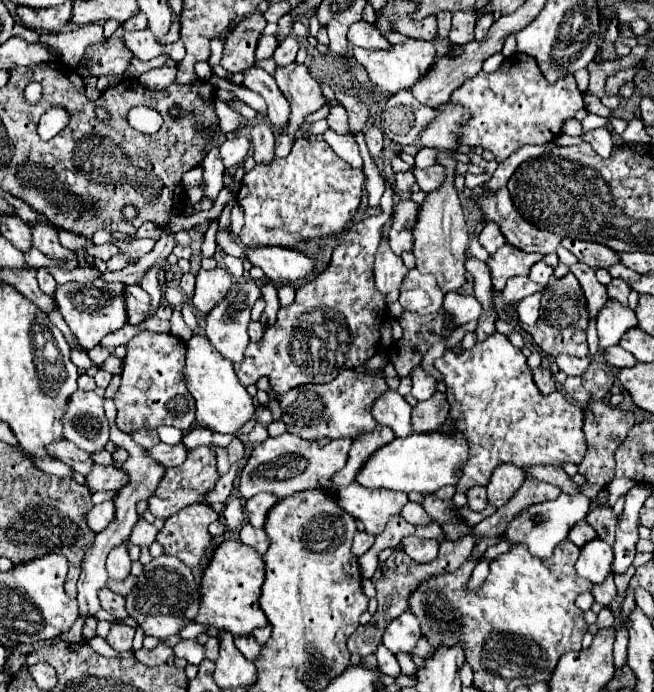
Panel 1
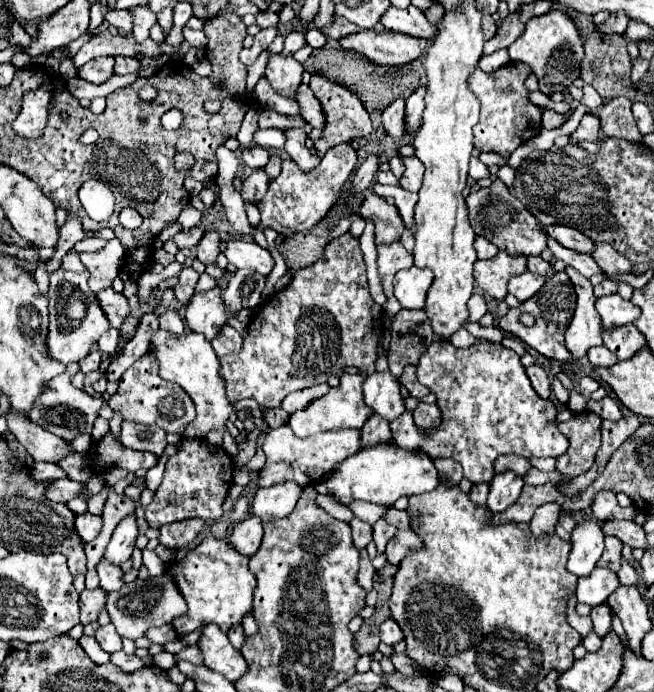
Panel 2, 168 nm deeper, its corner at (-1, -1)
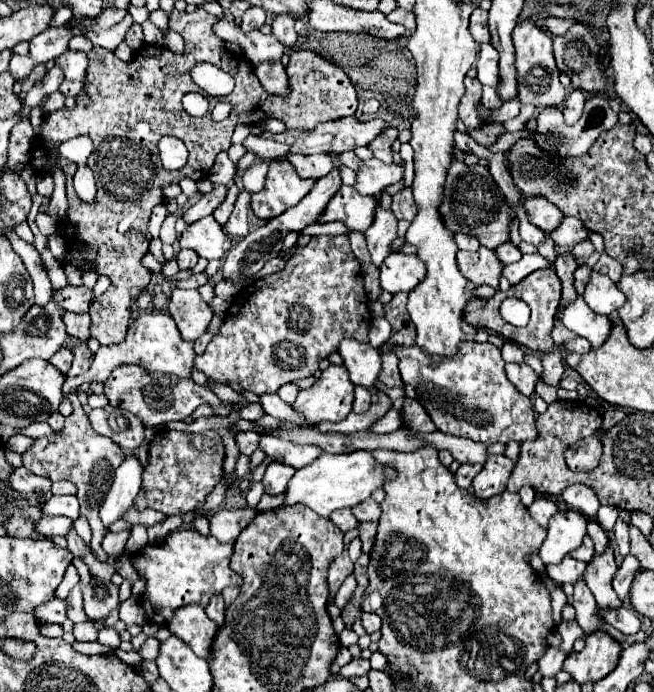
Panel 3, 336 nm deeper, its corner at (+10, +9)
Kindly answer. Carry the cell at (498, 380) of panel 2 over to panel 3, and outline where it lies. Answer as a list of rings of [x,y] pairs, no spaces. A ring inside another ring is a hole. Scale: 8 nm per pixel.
[[[461,341],[453,357],[427,355],[417,345],[397,351],[399,371],[405,383],[407,397],[419,399],[427,409],[435,427],[449,435],[467,437],[473,441],[509,443],[509,441],[535,441],[535,411],[527,395],[513,389],[505,373],[501,349],[493,343]]]

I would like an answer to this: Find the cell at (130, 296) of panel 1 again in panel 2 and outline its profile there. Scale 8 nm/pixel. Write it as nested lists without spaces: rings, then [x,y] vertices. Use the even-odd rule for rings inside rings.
[[[104,289],[96,295],[100,309],[104,311],[104,315],[108,315],[108,323],[114,329],[122,327],[124,317],[128,315],[128,301],[122,293],[114,293],[112,289]]]

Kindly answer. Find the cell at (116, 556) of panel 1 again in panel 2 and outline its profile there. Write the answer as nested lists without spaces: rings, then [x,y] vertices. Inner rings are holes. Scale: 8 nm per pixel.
[[[130,513],[126,515],[118,527],[114,529],[112,533],[112,539],[106,547],[106,559],[120,565],[124,563],[126,559],[130,559],[132,555],[132,549],[134,549],[134,543],[136,543],[136,537],[138,537],[138,523],[136,523],[136,513]]]

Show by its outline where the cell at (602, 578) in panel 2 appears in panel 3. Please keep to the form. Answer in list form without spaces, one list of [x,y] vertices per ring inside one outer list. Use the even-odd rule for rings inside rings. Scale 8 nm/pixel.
[[[565,557],[565,561],[547,567],[549,577],[551,577],[553,581],[561,583],[561,585],[565,585],[565,583],[575,585],[579,579],[585,577],[585,571],[587,571],[587,563],[577,561],[577,559],[573,559],[573,557]]]

